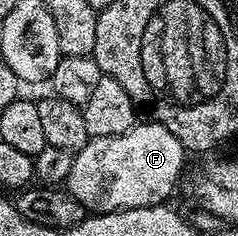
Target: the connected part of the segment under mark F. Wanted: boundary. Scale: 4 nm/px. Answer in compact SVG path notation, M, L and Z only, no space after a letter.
M154 122L136 123L125 134L112 136L93 136L88 139L86 146L74 153L73 170L69 170L69 178L65 181L66 191L70 192L88 213L120 212L130 208L158 208L166 205L167 200L175 192L179 184L179 175L183 172L183 144L165 126Z

